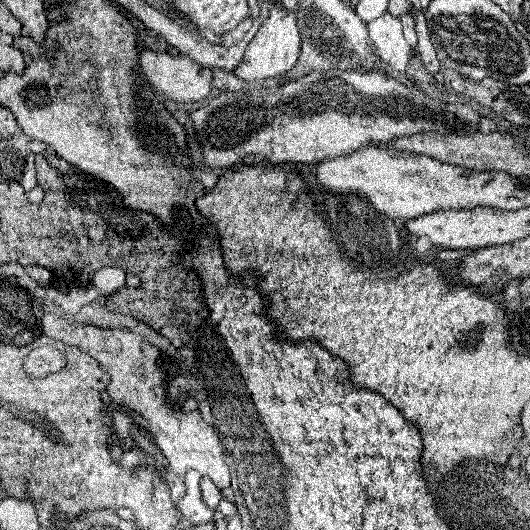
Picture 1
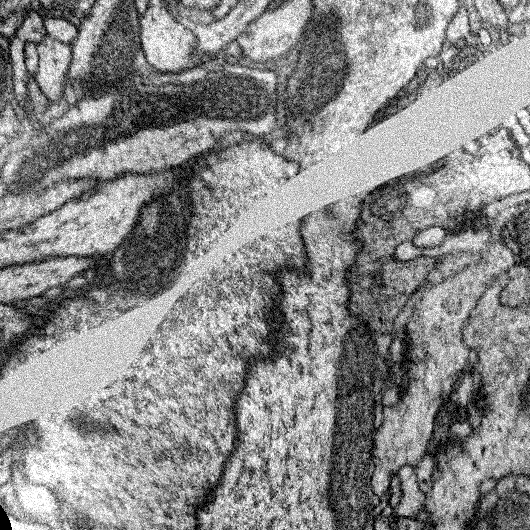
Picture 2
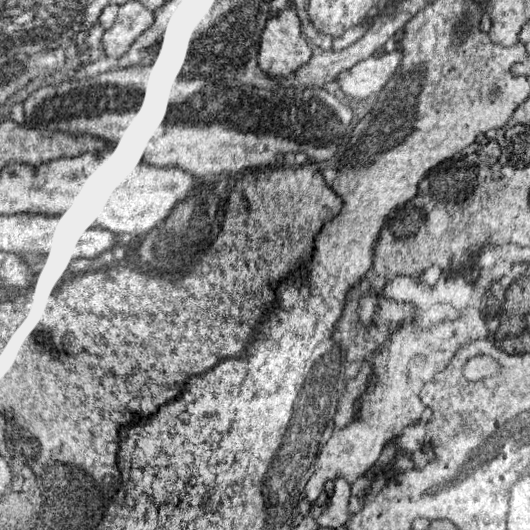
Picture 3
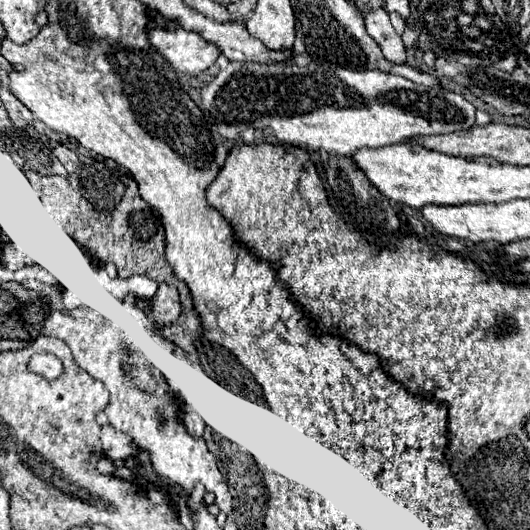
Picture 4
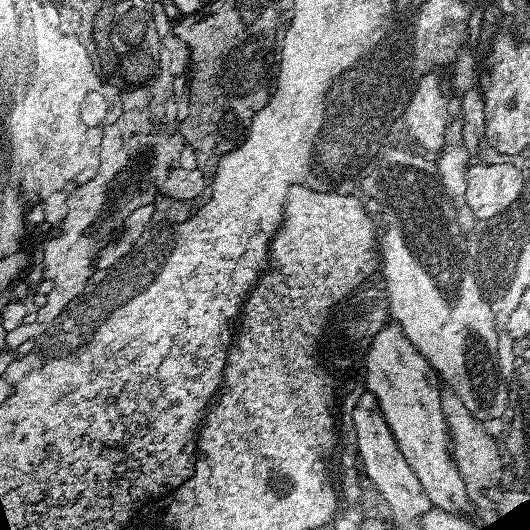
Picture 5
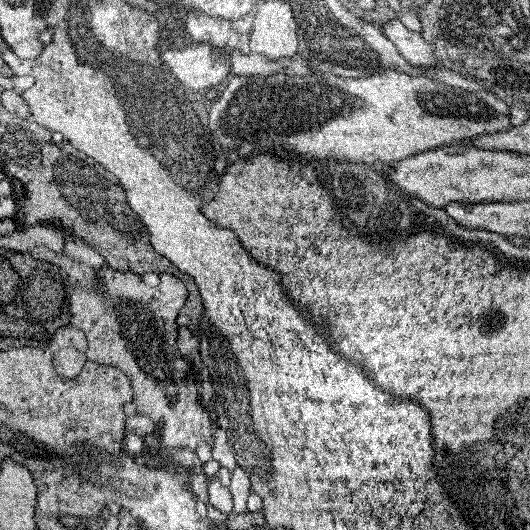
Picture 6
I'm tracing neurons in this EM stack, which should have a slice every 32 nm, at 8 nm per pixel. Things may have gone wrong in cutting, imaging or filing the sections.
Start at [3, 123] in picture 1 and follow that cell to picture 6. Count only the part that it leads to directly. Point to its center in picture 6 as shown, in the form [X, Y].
[12, 99]

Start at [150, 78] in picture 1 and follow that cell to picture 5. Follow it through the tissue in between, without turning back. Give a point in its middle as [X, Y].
[426, 120]

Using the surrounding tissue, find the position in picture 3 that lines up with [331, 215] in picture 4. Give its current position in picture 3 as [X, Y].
[216, 243]

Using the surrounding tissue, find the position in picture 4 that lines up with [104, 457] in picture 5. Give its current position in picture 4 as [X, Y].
[386, 482]

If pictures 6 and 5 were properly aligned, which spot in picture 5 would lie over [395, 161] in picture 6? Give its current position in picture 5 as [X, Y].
[402, 336]

